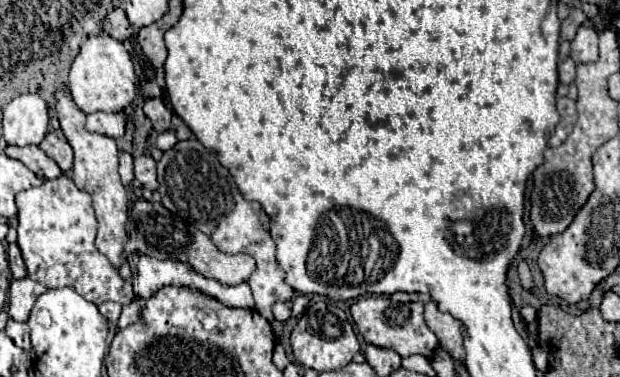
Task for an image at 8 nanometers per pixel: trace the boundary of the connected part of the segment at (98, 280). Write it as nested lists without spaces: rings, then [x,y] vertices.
[[[65,174],[55,180],[45,180],[39,188],[29,188],[17,194],[19,208],[19,248],[27,266],[27,276],[39,280],[47,288],[71,286],[87,302],[103,304],[113,300],[121,306],[133,302],[131,282],[125,282],[117,268],[95,248],[97,220],[91,206],[91,196],[79,190]]]

